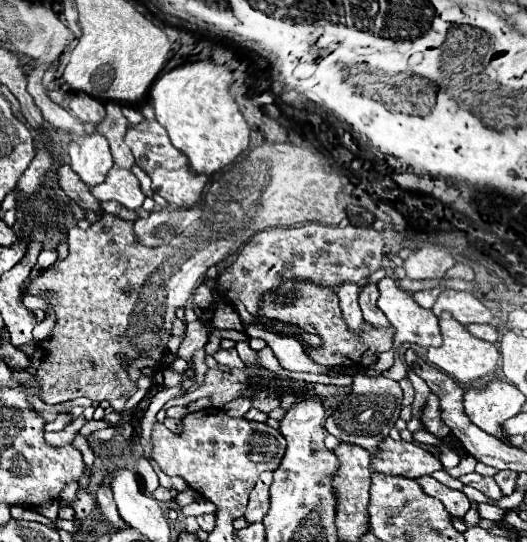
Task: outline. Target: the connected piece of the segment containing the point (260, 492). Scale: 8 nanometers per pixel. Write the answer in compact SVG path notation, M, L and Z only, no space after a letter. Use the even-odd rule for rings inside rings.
M265 471L263 475L259 475L253 491L251 491L251 497L249 497L249 505L247 505L247 511L245 511L245 519L249 523L255 523L255 521L261 521L267 511L269 511L269 485L273 481L273 473L271 471Z

